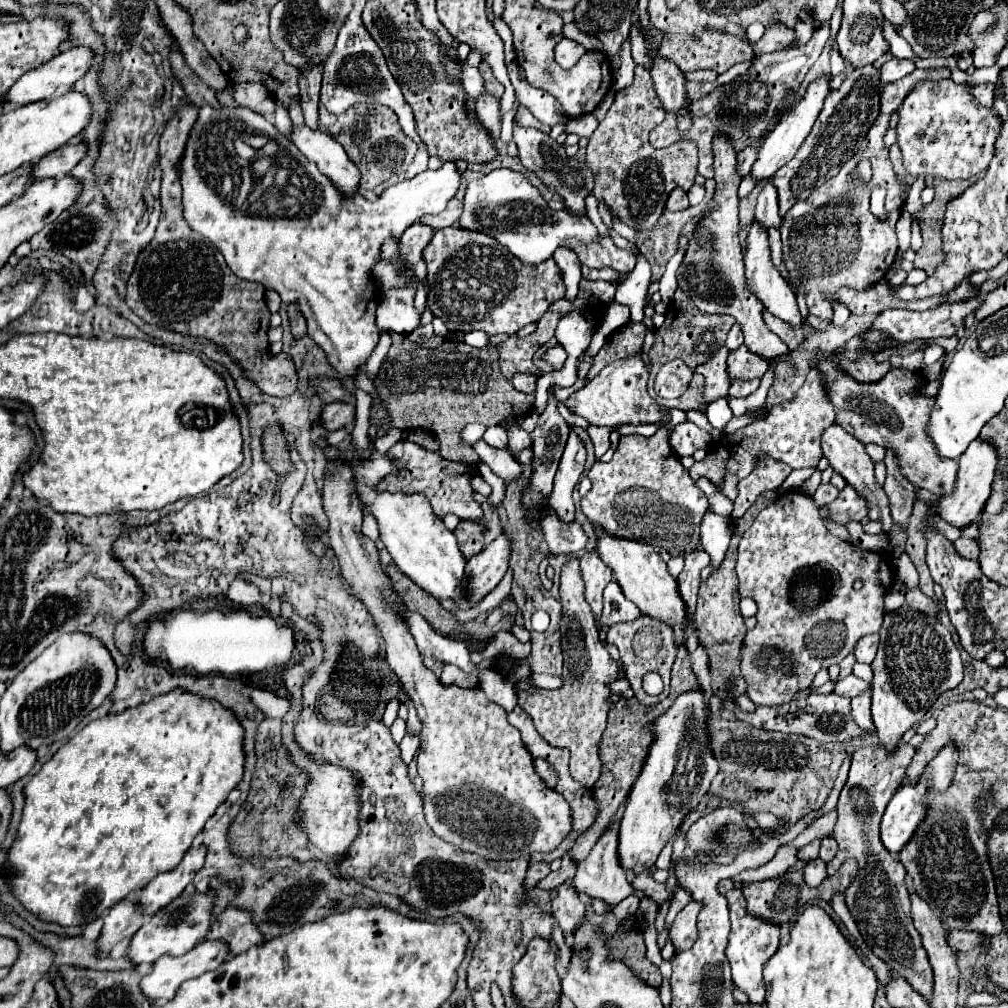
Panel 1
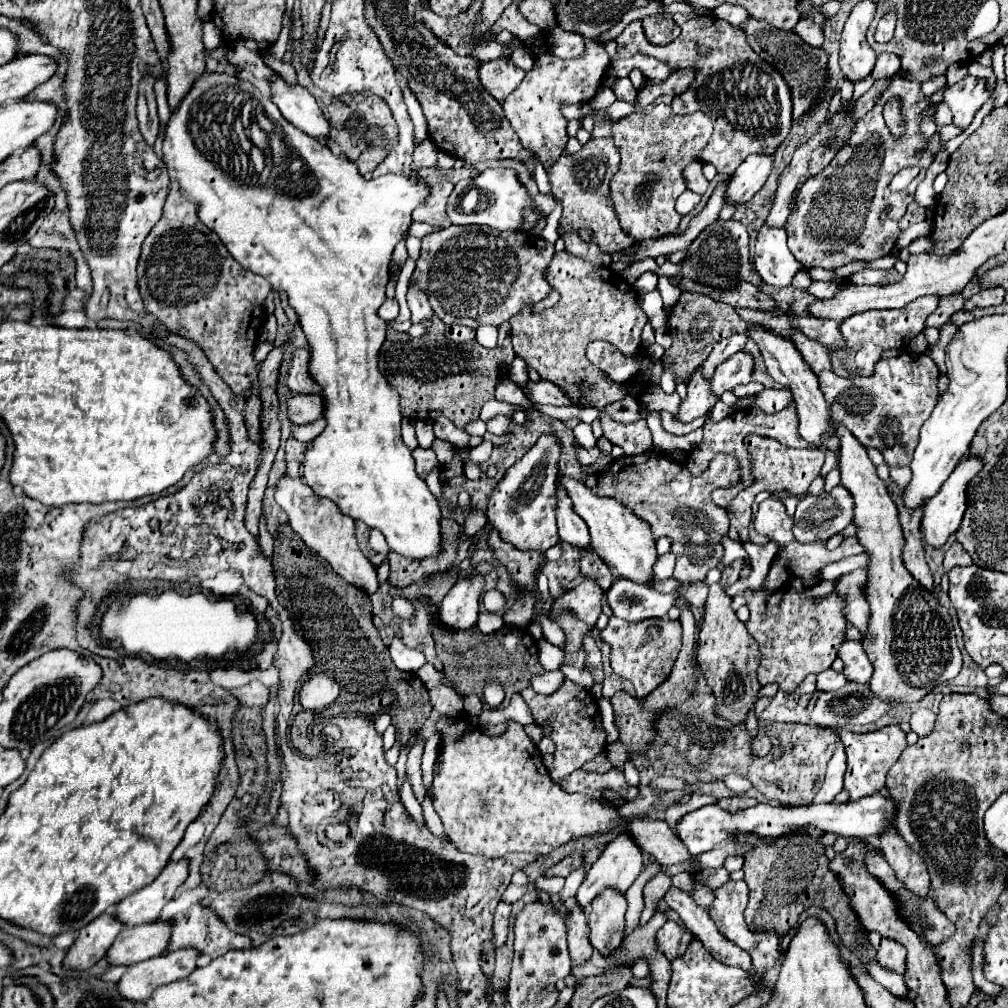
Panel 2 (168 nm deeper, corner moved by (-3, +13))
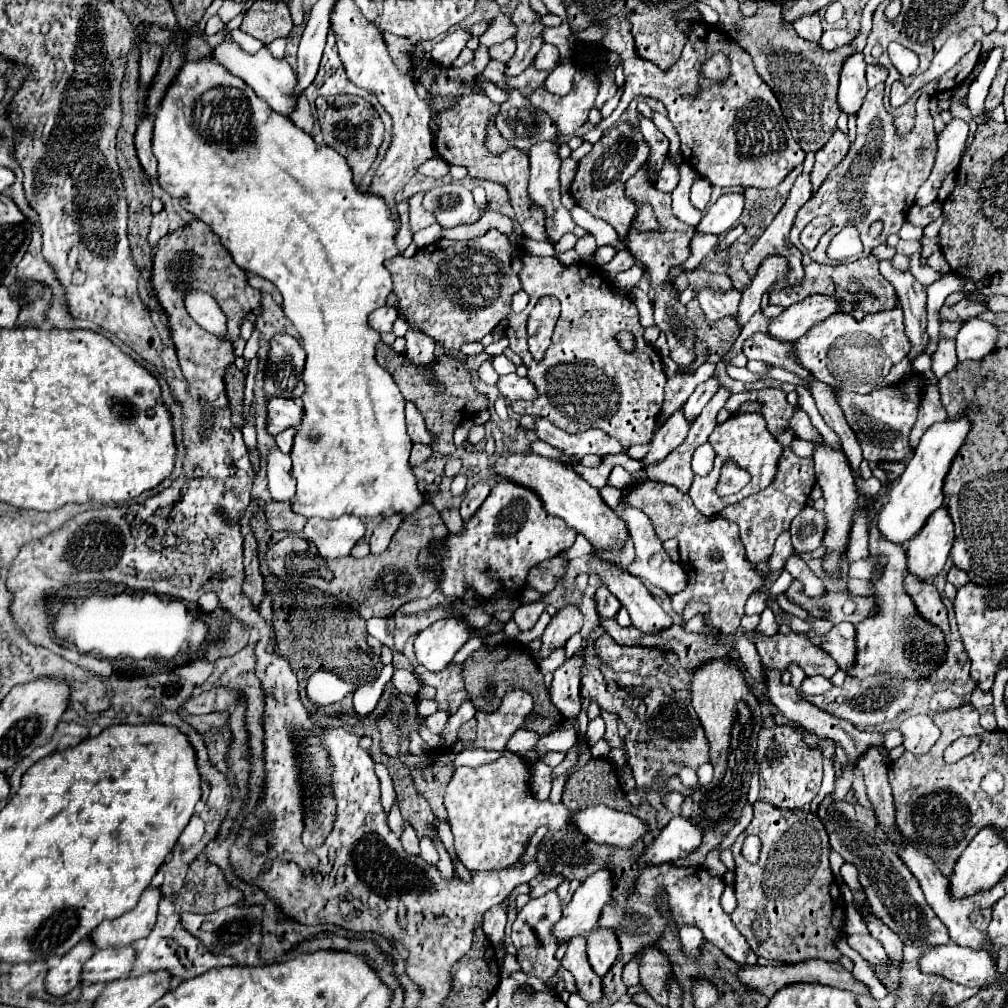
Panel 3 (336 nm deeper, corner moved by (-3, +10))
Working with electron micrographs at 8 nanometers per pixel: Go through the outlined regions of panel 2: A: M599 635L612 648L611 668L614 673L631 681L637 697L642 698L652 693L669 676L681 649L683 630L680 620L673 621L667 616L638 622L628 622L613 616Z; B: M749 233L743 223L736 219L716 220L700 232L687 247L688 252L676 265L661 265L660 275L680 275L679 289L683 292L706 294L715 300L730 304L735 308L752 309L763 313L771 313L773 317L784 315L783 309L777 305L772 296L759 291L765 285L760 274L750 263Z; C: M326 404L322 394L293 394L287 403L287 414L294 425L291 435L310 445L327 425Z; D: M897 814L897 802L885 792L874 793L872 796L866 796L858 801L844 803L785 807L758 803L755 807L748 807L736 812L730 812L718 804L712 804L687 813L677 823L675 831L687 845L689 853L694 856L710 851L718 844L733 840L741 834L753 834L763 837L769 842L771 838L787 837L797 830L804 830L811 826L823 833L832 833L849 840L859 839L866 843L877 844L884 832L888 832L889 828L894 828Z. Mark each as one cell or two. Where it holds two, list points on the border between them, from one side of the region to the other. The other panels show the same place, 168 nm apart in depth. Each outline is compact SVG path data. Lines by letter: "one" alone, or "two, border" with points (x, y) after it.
A: one
B: two, border (683, 280), (688, 279), (714, 290), (731, 289), (741, 283), (749, 283), (758, 288)
C: two, border (324, 418), (309, 422), (294, 425)
D: one

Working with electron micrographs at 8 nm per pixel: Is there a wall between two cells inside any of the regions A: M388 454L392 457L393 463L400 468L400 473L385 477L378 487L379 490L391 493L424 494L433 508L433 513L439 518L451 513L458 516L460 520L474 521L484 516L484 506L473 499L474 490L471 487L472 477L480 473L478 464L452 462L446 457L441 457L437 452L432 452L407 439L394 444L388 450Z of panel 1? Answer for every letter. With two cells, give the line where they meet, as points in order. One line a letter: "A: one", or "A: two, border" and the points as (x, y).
A: one

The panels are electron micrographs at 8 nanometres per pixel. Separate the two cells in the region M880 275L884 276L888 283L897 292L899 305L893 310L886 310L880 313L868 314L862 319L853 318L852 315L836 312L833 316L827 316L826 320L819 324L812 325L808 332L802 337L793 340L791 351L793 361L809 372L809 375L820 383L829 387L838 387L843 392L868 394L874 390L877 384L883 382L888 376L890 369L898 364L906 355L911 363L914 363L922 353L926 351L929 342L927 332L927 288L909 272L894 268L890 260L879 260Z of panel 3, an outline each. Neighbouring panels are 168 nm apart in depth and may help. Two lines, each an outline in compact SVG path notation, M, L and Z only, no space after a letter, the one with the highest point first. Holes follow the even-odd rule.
M879 260L880 275L897 292L899 308L903 312L905 335L910 343L908 360L914 363L926 351L929 342L927 332L927 288L909 272L894 268L890 260Z
M899 306L893 310L886 310L880 313L868 314L862 319L853 318L852 315L836 312L833 316L827 316L826 320L819 324L812 325L808 332L802 337L797 337L791 343L793 361L809 372L809 375L820 383L829 387L838 387L843 392L868 394L874 390L877 384L883 382L888 376L890 369L898 364L910 348L910 343L905 335L903 323L903 312Z

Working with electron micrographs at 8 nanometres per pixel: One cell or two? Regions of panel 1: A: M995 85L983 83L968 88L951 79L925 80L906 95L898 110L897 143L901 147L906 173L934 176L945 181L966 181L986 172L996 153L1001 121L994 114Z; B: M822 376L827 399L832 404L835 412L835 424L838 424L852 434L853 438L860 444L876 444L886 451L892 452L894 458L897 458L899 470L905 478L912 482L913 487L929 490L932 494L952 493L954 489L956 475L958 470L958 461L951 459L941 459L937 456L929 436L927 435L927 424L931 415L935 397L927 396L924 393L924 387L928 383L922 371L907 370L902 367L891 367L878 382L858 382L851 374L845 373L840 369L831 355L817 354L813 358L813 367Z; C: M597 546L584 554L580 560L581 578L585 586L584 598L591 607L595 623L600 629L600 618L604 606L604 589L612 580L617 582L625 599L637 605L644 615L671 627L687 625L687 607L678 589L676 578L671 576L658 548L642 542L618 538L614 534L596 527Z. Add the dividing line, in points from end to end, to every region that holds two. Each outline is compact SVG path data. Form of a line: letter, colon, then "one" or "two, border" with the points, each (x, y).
A: two, border (970, 89), (969, 93), (979, 105), (991, 107)
B: one
C: two, border (594, 550), (612, 574), (613, 579)

